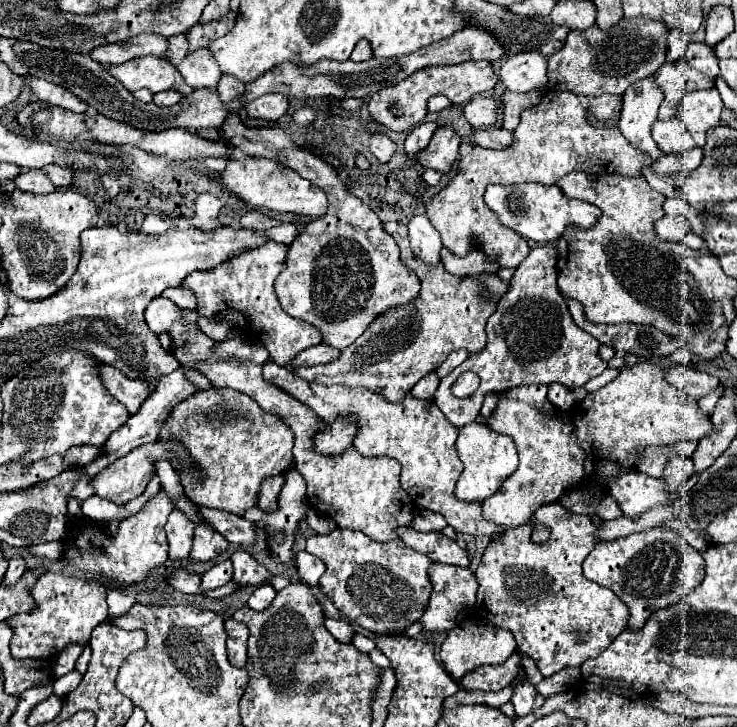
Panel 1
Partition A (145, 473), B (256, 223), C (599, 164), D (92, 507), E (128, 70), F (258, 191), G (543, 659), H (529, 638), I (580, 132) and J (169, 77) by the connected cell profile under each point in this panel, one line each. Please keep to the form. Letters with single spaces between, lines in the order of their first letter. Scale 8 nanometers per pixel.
A
B
C I
D
E J
F
G H

